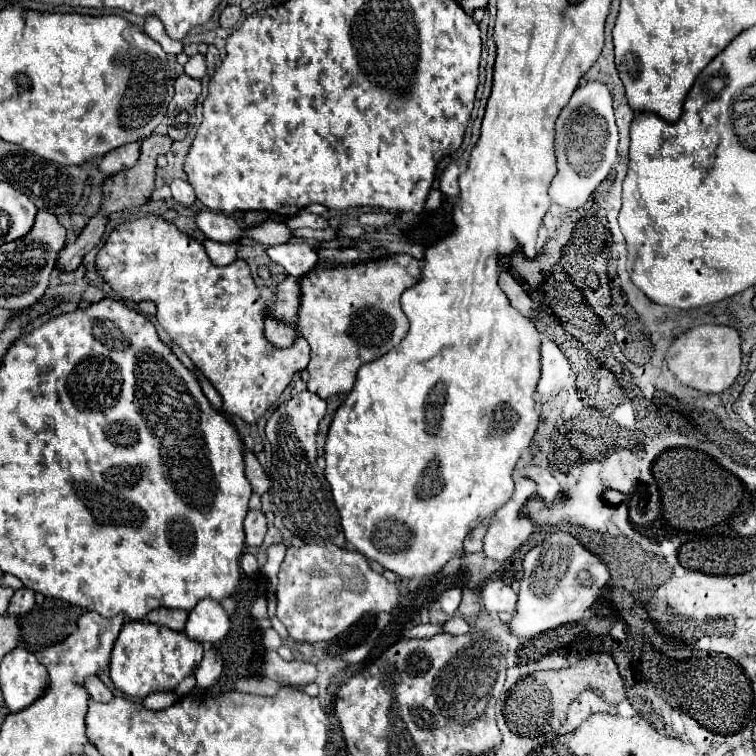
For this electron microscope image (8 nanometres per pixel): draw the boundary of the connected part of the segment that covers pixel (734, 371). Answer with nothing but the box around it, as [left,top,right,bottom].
[665,324,741,394]

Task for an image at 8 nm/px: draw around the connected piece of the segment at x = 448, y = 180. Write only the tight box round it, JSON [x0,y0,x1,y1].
[439,160,467,199]

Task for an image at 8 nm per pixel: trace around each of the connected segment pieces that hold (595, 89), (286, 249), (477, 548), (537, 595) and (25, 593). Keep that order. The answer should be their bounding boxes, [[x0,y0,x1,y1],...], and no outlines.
[[549,82,619,210],[267,242,319,278],[465,524,485,552],[507,532,609,650],[9,588,35,616]]

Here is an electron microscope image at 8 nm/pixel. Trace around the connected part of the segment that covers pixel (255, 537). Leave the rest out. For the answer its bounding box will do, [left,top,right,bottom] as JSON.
[243,510,267,546]

